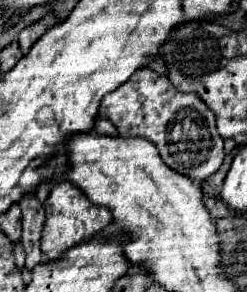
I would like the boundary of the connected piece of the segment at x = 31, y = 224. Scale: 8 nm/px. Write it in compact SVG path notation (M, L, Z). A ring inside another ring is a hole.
M27 197L23 203L19 203L19 207L23 211L21 243L23 243L25 253L27 253L27 265L25 267L29 271L33 271L33 267L37 263L41 263L41 259L43 259L39 243L41 243L41 233L43 233L43 225L45 225L45 209L37 201L37 197Z

